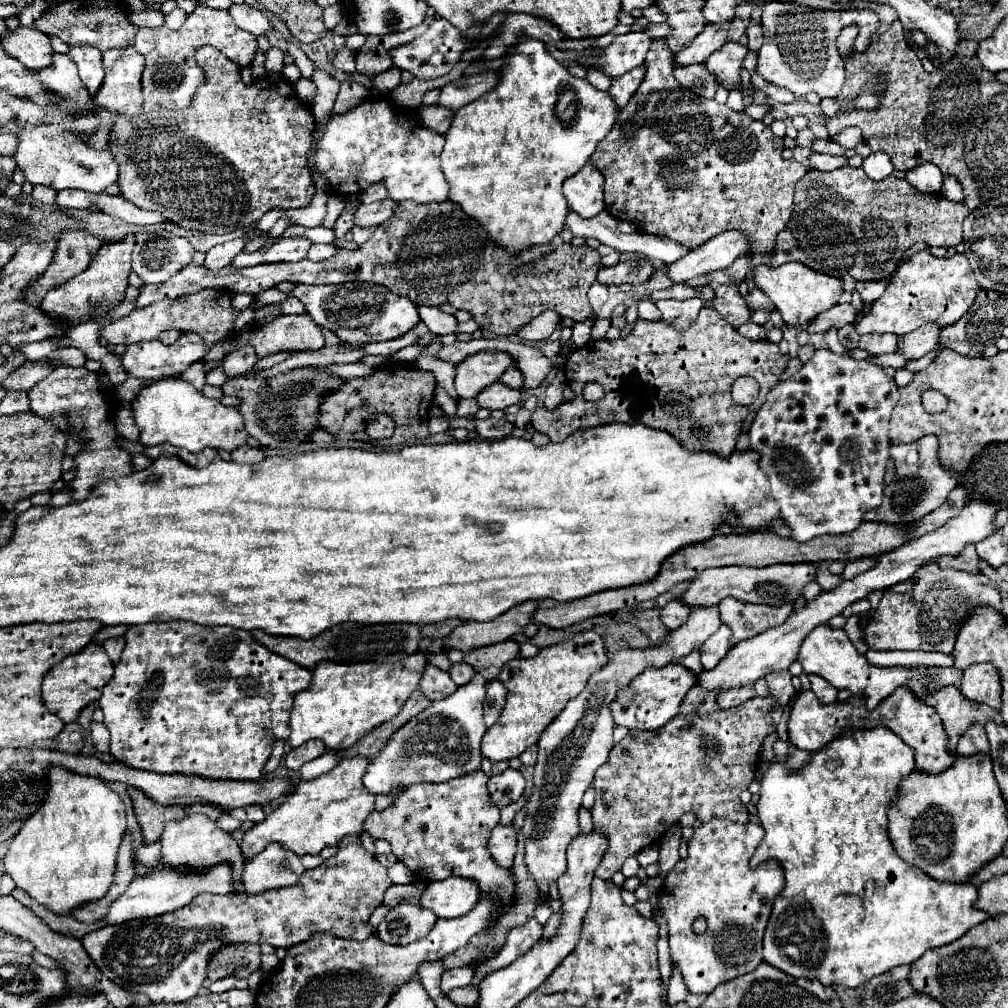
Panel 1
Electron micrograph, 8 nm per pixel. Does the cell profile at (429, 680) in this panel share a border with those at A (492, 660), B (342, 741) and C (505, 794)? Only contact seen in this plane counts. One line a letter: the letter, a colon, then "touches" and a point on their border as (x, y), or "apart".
A: apart
B: touches (422, 674)
C: apart

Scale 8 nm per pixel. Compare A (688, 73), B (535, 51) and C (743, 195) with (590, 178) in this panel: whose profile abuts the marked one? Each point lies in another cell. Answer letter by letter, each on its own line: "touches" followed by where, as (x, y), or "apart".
A: apart
B: touches (565, 180)
C: touches (604, 181)

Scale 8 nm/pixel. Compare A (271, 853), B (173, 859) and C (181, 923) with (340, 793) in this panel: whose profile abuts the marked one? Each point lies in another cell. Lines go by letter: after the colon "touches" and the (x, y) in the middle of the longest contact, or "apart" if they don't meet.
A: touches (282, 848)
B: touches (241, 852)
C: touches (347, 835)

